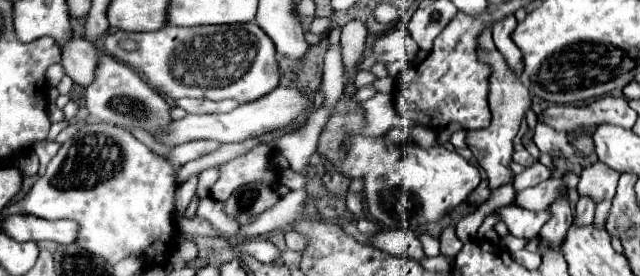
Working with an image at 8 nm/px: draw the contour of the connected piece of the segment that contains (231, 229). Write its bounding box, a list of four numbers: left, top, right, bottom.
[196,197,238,239]

